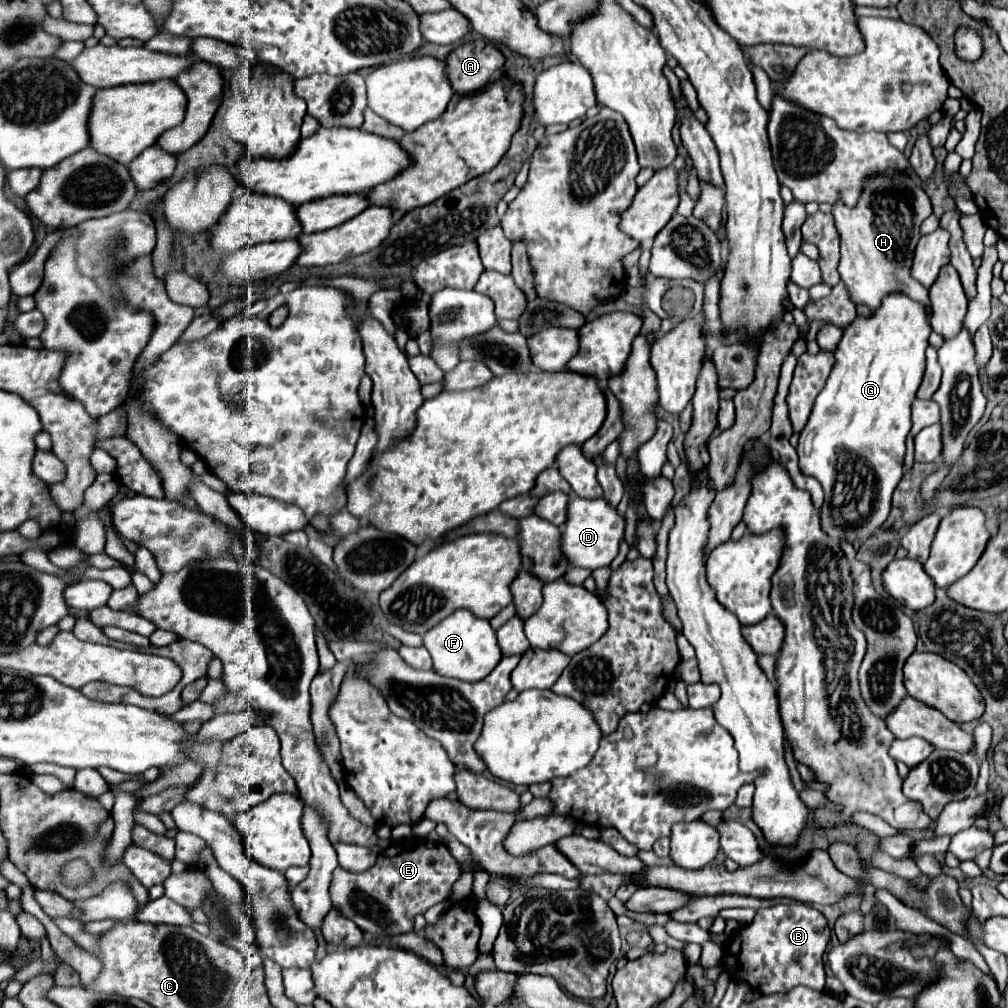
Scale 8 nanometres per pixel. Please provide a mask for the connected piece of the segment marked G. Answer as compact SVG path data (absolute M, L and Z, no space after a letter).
M890 295L890 299L886 299L872 317L856 317L844 329L844 337L836 347L834 371L818 395L814 411L800 433L800 443L796 447L800 471L818 479L824 489L820 519L822 529L834 539L848 539L854 547L858 547L888 519L892 493L904 475L904 439L910 431L910 405L926 367L924 351L928 347L930 331L926 307L918 307L918 303L902 299L902 295Z

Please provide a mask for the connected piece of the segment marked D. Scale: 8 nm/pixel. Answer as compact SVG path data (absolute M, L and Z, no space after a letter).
M572 495L568 503L568 521L562 533L562 551L574 567L598 569L608 567L620 551L620 541L624 539L626 519L618 513L616 507L606 503L604 497L580 499Z

